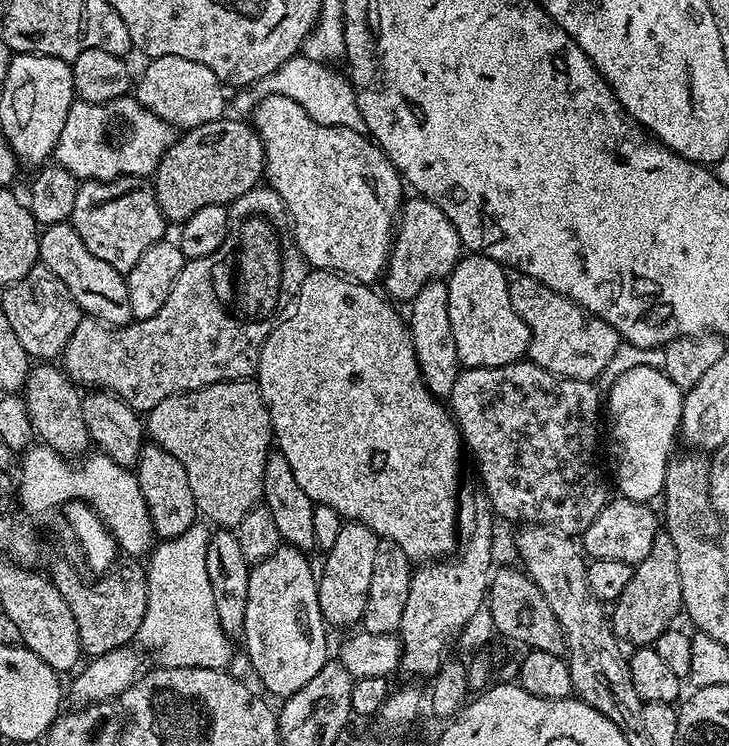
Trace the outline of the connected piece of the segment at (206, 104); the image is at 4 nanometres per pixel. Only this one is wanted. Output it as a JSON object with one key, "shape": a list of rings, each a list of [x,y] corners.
{"shape":[[[157,56],[149,59],[147,63],[144,73],[141,76],[139,73],[134,84],[136,101],[167,124],[171,124],[173,129],[187,130],[202,126],[225,115],[226,88],[214,74],[214,70],[202,66],[202,62],[190,62],[190,58],[173,56]]]}

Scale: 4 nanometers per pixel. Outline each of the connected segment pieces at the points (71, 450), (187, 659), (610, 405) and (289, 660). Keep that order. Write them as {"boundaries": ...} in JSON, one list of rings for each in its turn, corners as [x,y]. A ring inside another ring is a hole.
{"boundaries":[[[[52,362],[37,363],[29,371],[28,382],[22,389],[22,395],[26,410],[30,414],[35,439],[43,447],[54,450],[65,458],[80,458],[89,451],[88,430],[86,421],[82,418],[84,396],[81,389],[64,373],[63,367]]],[[[197,522],[178,538],[160,540],[151,549],[146,560],[146,618],[142,618],[136,640],[141,649],[149,648],[156,652],[160,659],[157,661],[166,668],[224,670],[232,660],[233,641],[222,630],[214,602],[214,590],[210,586],[210,574],[206,574],[210,532],[203,526],[205,527],[203,523]]],[[[643,364],[626,370],[606,392],[606,416],[612,419],[612,456],[616,459],[619,495],[636,504],[655,501],[663,493],[666,470],[680,430],[684,392],[660,368]]],[[[281,546],[265,560],[255,561],[248,573],[242,641],[248,660],[269,697],[294,695],[330,660],[328,636],[324,633],[326,625],[318,606],[318,576],[304,556],[307,555],[299,548]]]]}

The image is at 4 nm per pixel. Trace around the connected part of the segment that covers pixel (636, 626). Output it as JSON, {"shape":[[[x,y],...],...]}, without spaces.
{"shape":[[[661,530],[656,533],[650,554],[633,567],[630,582],[626,582],[626,590],[622,590],[614,602],[610,612],[612,630],[617,640],[625,645],[655,645],[657,638],[666,629],[673,627],[675,620],[672,619],[681,615],[683,606],[682,582],[678,578],[678,553],[674,551],[674,542],[668,531]]]}

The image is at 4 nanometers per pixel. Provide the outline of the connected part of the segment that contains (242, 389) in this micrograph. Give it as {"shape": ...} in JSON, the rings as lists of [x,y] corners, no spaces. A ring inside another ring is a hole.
{"shape":[[[255,379],[225,380],[223,384],[211,384],[166,398],[146,413],[146,432],[151,443],[174,454],[174,458],[182,462],[186,478],[190,478],[190,490],[194,490],[199,515],[205,521],[213,520],[221,529],[232,530],[242,522],[242,518],[246,518],[246,514],[250,514],[252,508],[261,503],[264,494],[262,478],[266,458],[274,448],[274,437],[272,419]]]}

